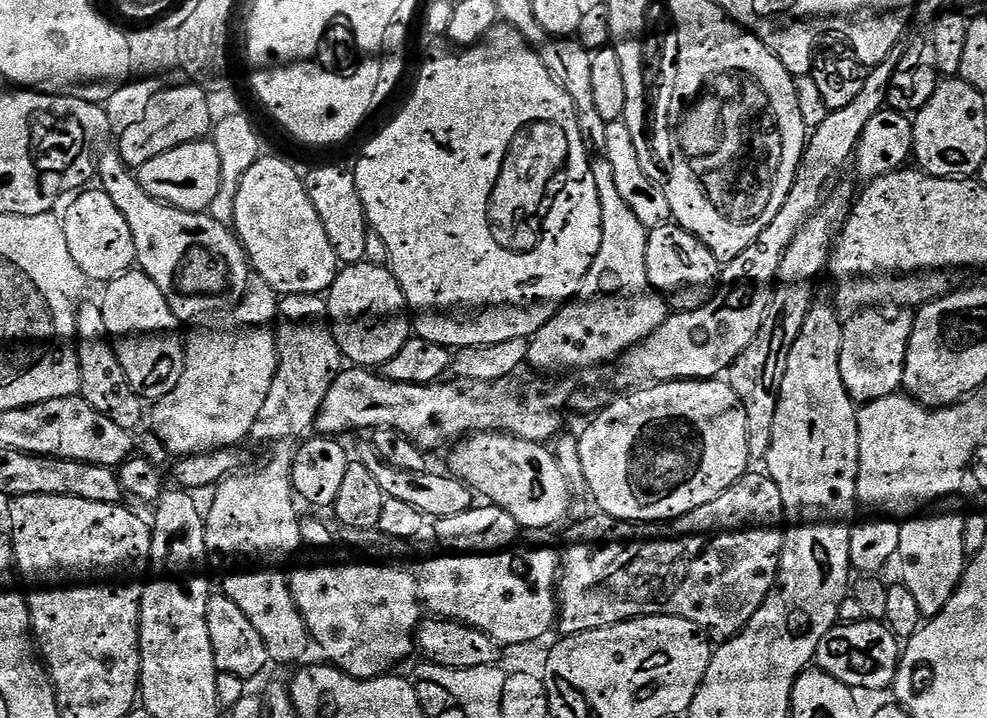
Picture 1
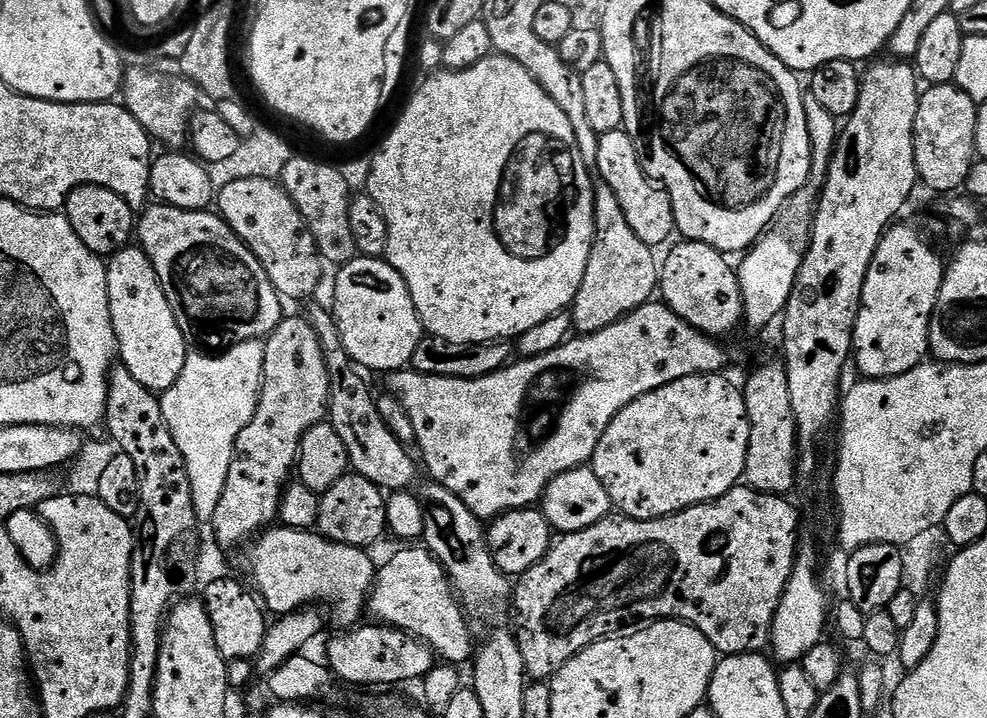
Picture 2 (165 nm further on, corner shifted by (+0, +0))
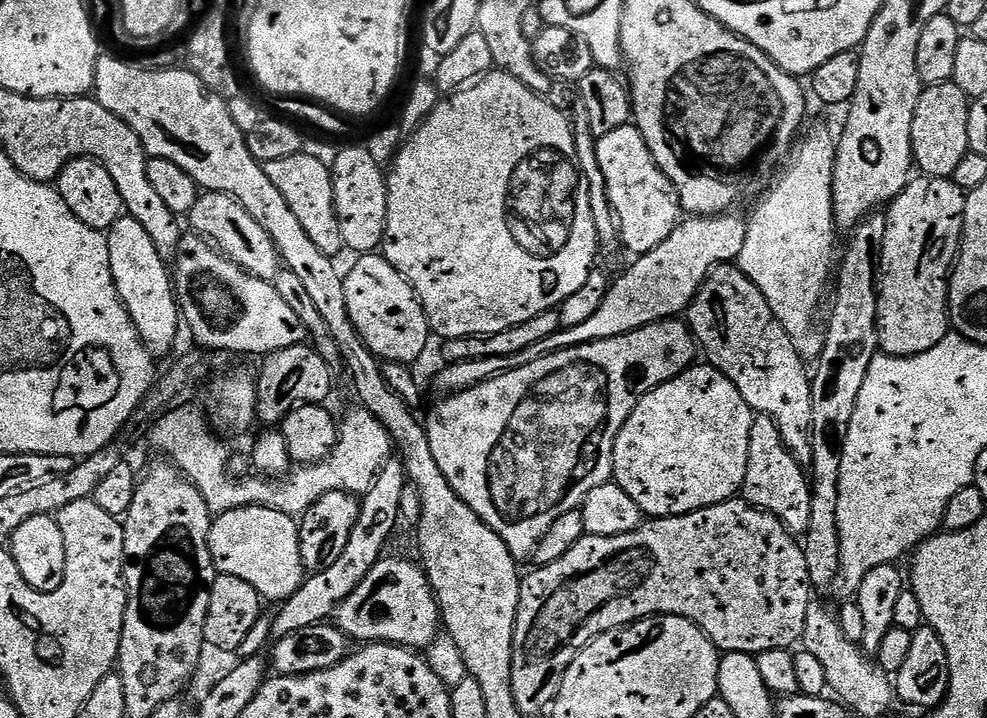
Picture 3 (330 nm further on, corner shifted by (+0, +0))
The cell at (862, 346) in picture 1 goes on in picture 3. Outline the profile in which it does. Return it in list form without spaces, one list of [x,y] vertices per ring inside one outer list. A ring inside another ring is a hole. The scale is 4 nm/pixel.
[[[923,174],[909,179],[908,185],[898,194],[891,204],[887,205],[886,238],[880,247],[878,257],[878,283],[876,285],[876,330],[880,339],[879,351],[885,356],[917,356],[926,350],[934,350],[938,342],[942,342],[944,336],[949,335],[950,321],[948,319],[948,281],[950,273],[955,265],[960,250],[960,238],[964,230],[964,198],[966,193],[962,191],[951,178],[946,176],[926,176]]]

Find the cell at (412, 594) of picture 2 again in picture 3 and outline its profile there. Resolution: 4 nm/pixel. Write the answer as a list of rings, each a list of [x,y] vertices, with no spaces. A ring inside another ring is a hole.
[[[381,558],[366,578],[336,608],[336,627],[356,642],[398,644],[401,648],[427,650],[442,628],[440,603],[432,594],[428,574],[419,563]]]

